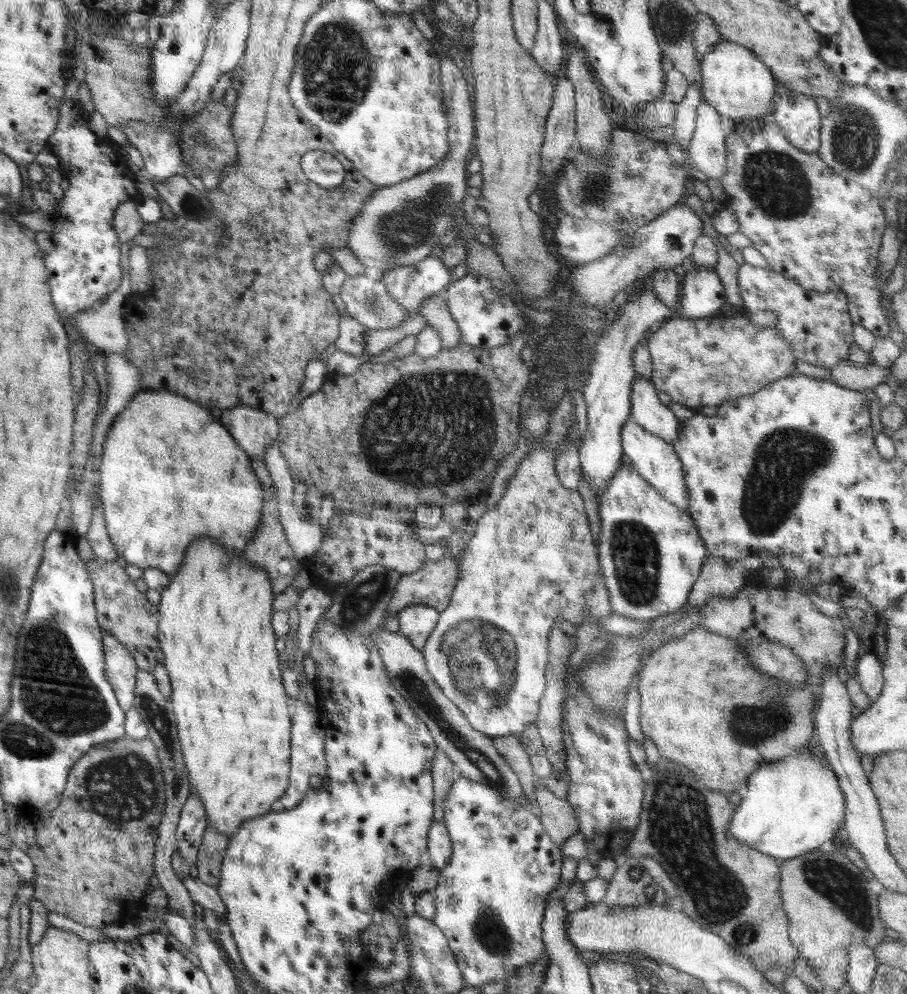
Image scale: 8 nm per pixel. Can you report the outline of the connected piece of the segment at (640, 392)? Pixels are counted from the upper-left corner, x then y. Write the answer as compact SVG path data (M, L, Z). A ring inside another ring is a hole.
M637 374L632 381L630 401L632 401L630 420L662 440L669 443L676 440L681 422L667 405L660 402L658 391L652 382Z

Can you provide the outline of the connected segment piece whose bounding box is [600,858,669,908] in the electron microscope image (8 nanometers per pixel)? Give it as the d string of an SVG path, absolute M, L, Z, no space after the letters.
M627 858L618 863L600 902L606 904L608 908L616 908L616 905L630 906L630 908L644 906L649 902L649 898L644 893L646 886L653 886L655 889L654 896L650 899L654 906L661 906L666 900L669 900L666 892L662 890L662 886L652 882L650 875L645 870L642 869L644 876L641 876L644 879L633 879L629 872L634 866L640 867L635 858Z

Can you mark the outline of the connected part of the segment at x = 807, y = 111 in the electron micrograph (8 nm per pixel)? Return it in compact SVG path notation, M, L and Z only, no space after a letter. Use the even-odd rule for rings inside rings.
M792 90L786 91L775 98L773 117L786 140L796 148L810 153L820 148L822 119L813 97Z

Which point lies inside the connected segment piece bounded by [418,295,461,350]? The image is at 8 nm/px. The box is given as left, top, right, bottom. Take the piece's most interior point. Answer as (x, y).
(435, 310)

